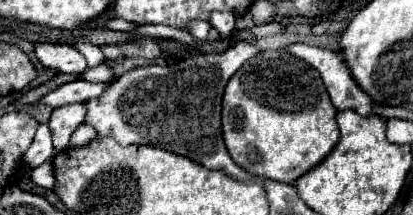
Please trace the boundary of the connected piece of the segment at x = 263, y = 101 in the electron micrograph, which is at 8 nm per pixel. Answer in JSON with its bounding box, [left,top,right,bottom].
[222,50,338,184]

